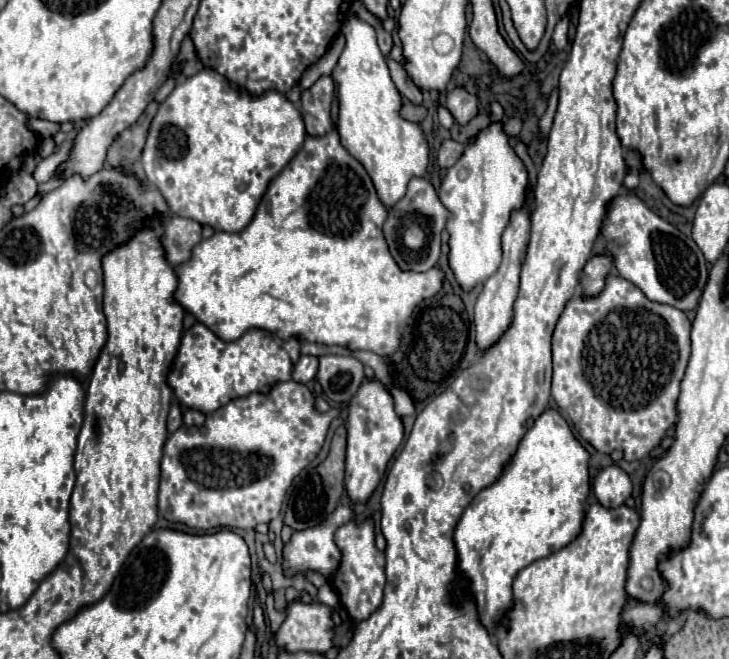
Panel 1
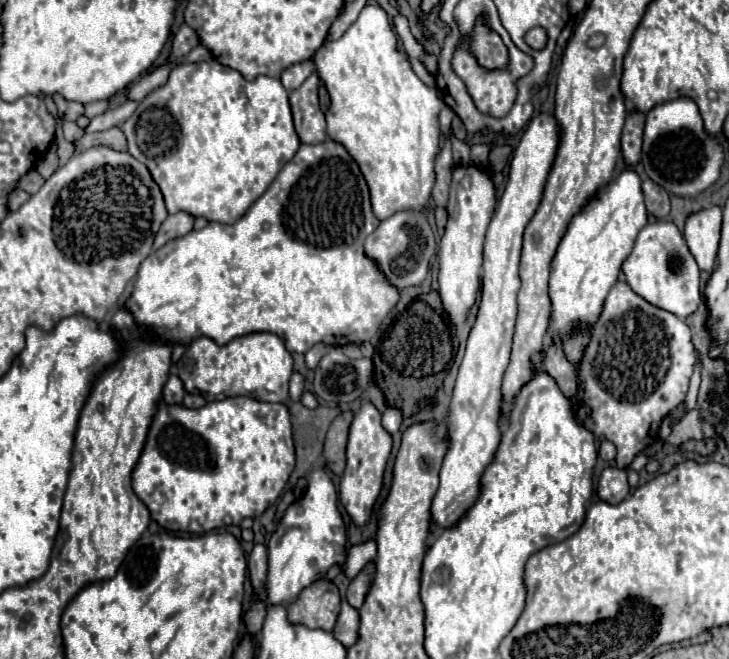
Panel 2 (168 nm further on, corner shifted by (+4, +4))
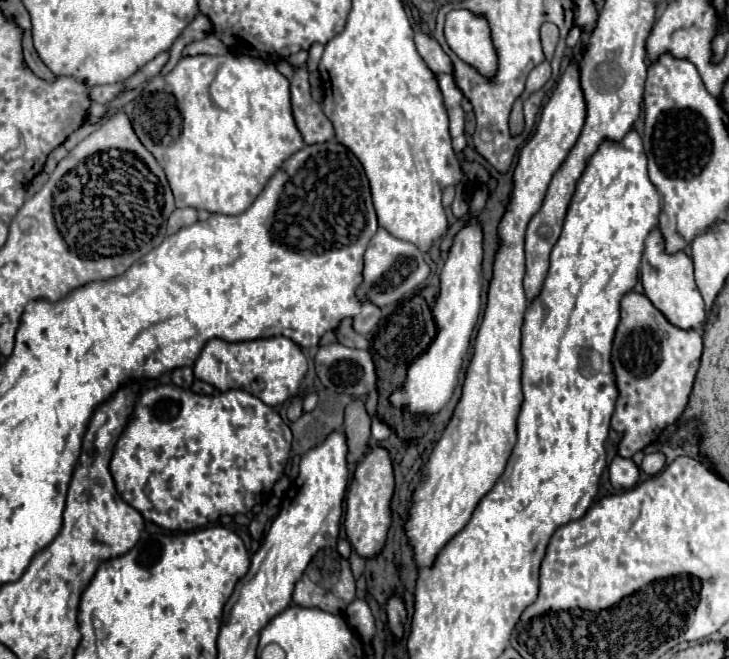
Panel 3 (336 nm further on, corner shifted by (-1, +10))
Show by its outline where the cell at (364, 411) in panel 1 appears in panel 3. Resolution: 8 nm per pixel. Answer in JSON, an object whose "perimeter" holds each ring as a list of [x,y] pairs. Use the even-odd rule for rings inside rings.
{"perimeter":[[[369,449],[369,453],[359,463],[353,481],[347,491],[347,511],[345,511],[345,533],[351,547],[363,559],[373,559],[381,553],[387,541],[387,531],[391,527],[391,497],[395,481],[389,453],[385,449]]]}

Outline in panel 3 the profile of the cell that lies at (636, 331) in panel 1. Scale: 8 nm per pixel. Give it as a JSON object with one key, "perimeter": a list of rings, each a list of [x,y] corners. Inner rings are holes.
{"perimeter":[[[627,293],[621,301],[621,323],[615,333],[613,341],[613,367],[617,375],[617,389],[619,389],[619,399],[617,399],[617,409],[611,419],[611,427],[619,433],[623,433],[621,445],[619,445],[619,455],[621,457],[633,457],[637,451],[641,451],[645,445],[655,441],[659,433],[667,427],[673,425],[681,413],[687,407],[689,393],[695,381],[695,373],[699,369],[699,359],[703,353],[703,339],[699,333],[683,331],[679,327],[673,327],[665,315],[653,307],[653,303],[641,295],[641,293]]]}

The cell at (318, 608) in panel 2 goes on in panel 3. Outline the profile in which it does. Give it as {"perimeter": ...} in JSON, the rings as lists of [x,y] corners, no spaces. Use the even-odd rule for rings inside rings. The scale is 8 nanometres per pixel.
{"perimeter":[[[321,549],[305,569],[301,581],[295,585],[293,603],[301,607],[319,607],[329,613],[343,613],[343,609],[355,599],[355,577],[351,573],[349,559],[341,557],[337,549]]]}

